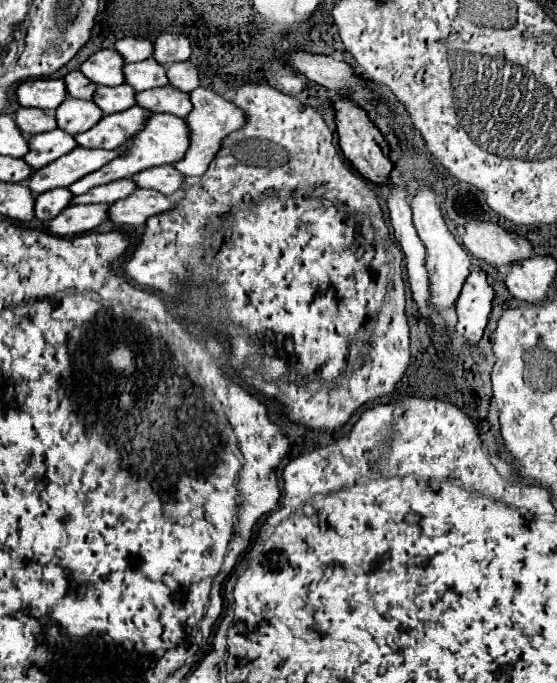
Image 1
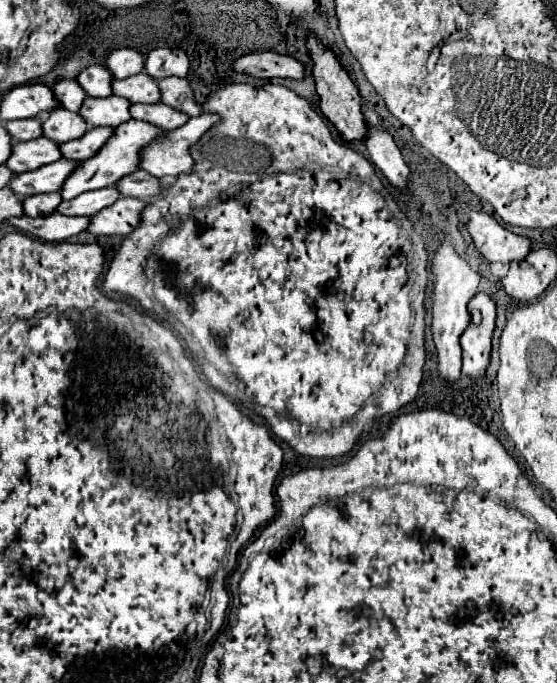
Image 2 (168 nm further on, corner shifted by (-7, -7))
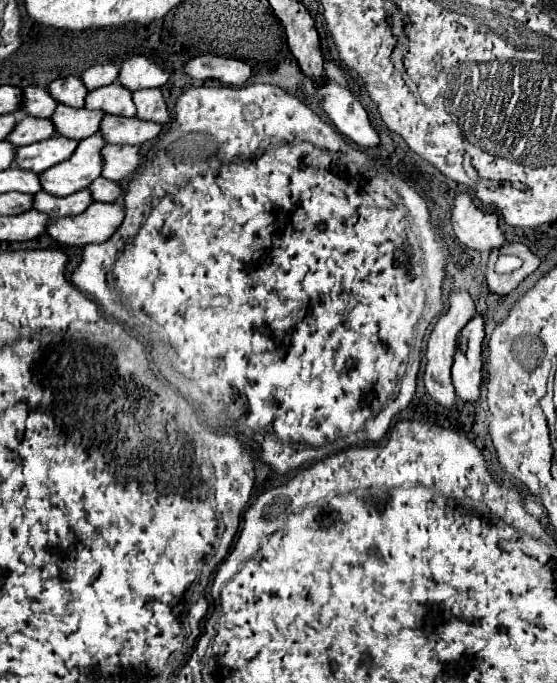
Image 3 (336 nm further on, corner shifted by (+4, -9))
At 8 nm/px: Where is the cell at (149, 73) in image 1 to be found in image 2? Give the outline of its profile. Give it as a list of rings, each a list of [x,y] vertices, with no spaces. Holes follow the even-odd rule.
[[[145,71],[139,75],[131,75],[127,79],[117,79],[113,83],[113,93],[129,99],[131,103],[157,103],[159,87],[153,77],[147,77]]]

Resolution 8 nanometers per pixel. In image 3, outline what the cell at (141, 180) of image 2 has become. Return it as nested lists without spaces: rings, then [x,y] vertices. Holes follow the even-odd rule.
[[[94,179],[90,185],[88,185],[88,191],[92,195],[94,201],[100,201],[100,203],[112,203],[112,201],[118,201],[124,193],[120,189],[118,183],[114,181],[108,181],[108,179]]]

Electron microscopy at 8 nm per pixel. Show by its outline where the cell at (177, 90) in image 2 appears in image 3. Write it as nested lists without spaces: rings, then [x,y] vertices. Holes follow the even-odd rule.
[[[142,89],[132,93],[132,101],[136,103],[136,117],[142,121],[154,121],[160,125],[170,123],[170,113],[164,103],[162,91],[160,89]]]

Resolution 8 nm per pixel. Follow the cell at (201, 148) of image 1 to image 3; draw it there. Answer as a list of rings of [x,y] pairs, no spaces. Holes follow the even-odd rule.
[[[106,145],[100,155],[104,159],[102,177],[110,181],[122,181],[134,175],[134,171],[138,171],[138,167],[146,161],[140,153],[140,147],[132,145]]]

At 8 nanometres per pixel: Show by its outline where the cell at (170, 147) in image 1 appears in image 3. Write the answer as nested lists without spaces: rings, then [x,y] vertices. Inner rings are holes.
[[[102,135],[82,139],[70,159],[40,173],[40,185],[52,195],[70,195],[86,189],[102,171],[100,149],[104,147]]]

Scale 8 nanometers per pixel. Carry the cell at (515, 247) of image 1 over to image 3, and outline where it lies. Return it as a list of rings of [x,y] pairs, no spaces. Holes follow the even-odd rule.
[[[468,193],[454,197],[452,225],[456,237],[480,253],[488,253],[506,243],[504,233],[498,227],[498,215],[480,211]]]

